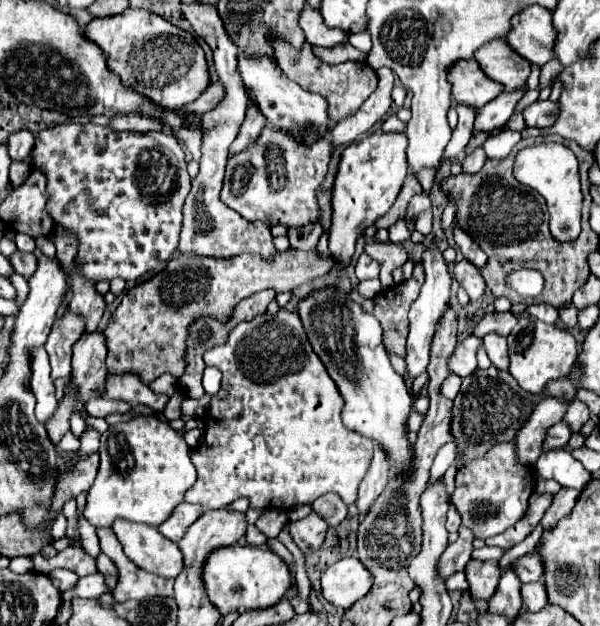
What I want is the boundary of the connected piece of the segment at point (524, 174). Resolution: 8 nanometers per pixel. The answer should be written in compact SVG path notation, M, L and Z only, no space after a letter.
M562 144L528 146L518 152L513 174L518 178L518 182L540 192L546 200L550 210L550 232L554 234L554 238L560 238L560 242L568 242L580 234L583 195L578 178L578 160L570 148Z

